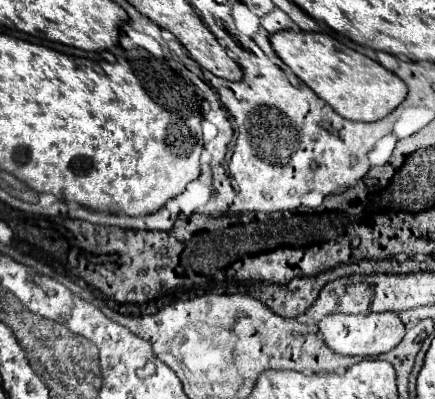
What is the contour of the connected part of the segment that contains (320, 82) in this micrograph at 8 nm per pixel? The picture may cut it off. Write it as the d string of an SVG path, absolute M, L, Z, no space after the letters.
M282 30L270 36L278 58L340 116L354 122L376 122L388 116L408 94L406 84L382 64L320 32Z

